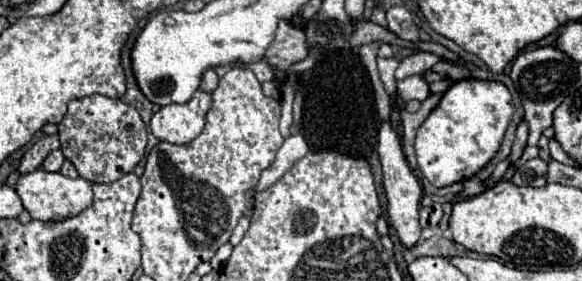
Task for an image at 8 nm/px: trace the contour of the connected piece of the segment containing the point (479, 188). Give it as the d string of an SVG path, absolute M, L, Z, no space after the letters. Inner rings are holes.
M472 177L472 179L468 179L466 183L464 183L464 189L462 189L462 197L470 197L470 195L478 195L478 193L482 193L482 191L486 191L486 185L484 185L484 181L480 181L478 177Z

